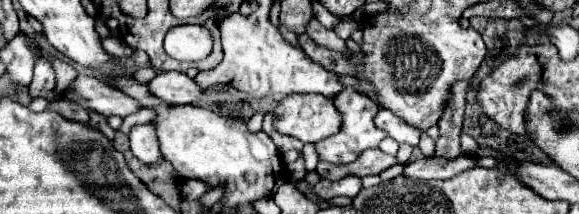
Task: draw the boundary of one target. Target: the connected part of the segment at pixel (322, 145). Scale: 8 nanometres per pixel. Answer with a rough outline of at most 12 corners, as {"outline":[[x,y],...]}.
{"outline":[[354,88],[334,98],[342,126],[316,144],[320,160],[352,164],[386,132],[378,104]]}

